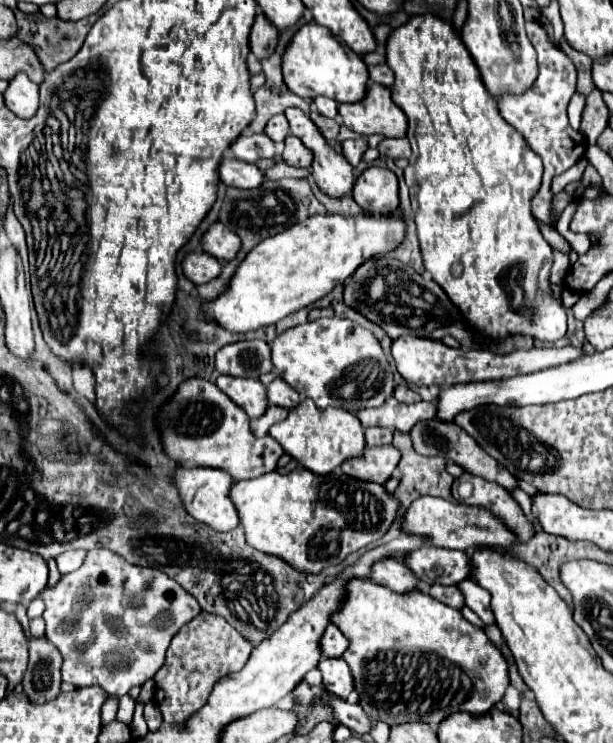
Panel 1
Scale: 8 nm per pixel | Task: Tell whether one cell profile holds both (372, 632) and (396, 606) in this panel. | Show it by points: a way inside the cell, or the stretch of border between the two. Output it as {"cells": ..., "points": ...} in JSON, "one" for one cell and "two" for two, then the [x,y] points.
{"cells":"one","points":[[380,619]]}

